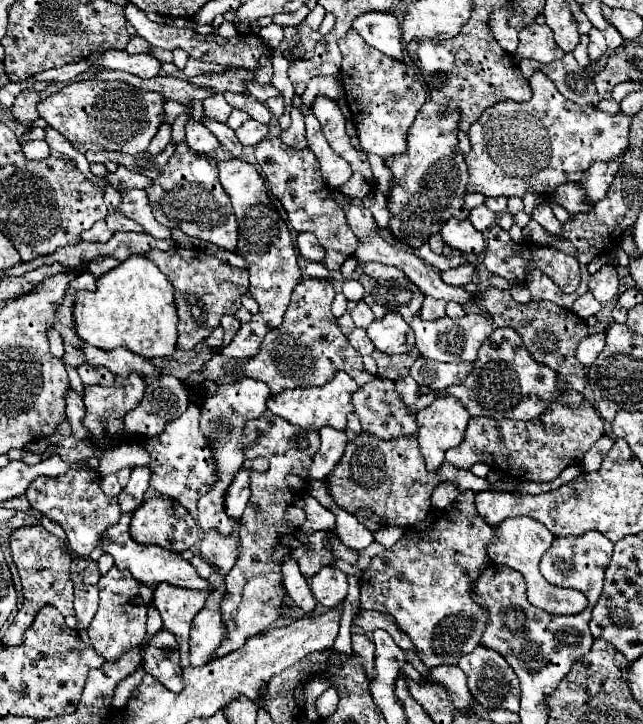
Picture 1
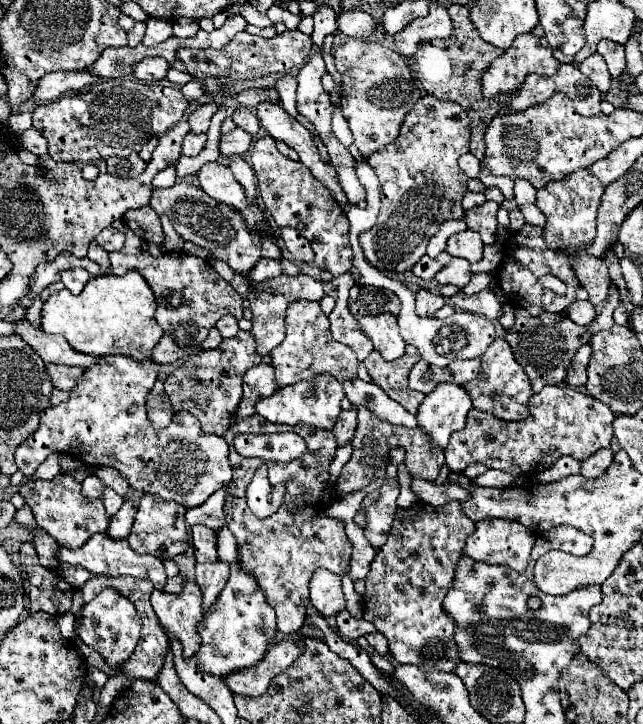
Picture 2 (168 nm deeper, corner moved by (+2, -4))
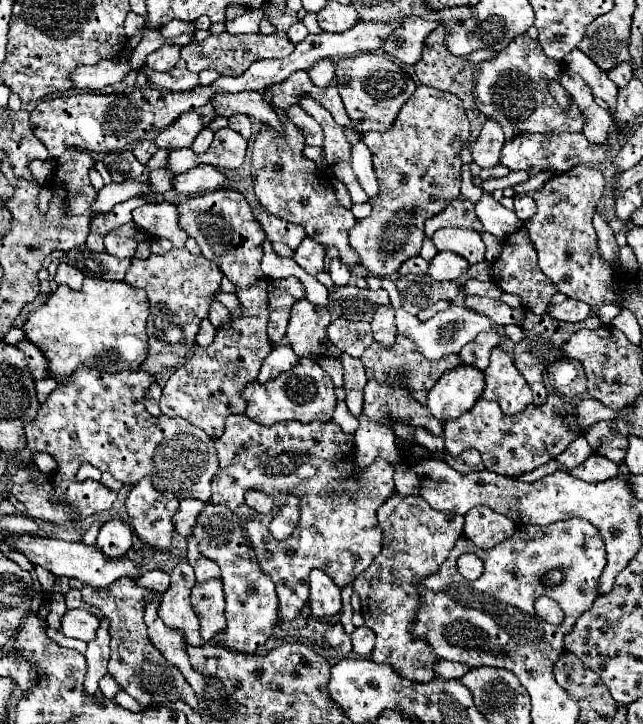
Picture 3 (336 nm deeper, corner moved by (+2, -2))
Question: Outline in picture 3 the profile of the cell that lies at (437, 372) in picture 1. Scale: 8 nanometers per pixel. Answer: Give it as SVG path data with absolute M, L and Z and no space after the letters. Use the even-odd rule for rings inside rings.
M496 330L480 332L480 334L478 334L472 342L468 342L468 346L464 346L464 350L460 352L462 364L470 364L470 366L476 366L476 368L484 370L484 368L488 366L492 348L502 346L504 340L506 340L506 336L500 334L500 332L496 332Z

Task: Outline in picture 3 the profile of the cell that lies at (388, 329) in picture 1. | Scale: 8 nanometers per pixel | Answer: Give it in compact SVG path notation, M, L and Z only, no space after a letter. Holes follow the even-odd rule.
M378 306L374 320L372 320L372 332L374 332L374 340L382 342L384 346L392 346L392 342L396 338L392 306Z

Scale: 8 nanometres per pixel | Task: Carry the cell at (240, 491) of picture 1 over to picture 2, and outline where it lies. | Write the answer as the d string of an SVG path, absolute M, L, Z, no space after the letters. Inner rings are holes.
M218 490L214 492L200 508L192 508L186 512L186 524L204 524L212 530L220 530L226 524L226 512L224 504L228 498L228 490Z

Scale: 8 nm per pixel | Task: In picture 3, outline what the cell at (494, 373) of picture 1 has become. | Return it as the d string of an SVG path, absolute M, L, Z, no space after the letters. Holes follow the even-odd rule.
M500 348L490 356L490 366L484 370L486 388L482 398L500 404L502 412L514 416L532 402L532 392L524 382L522 374L514 368L512 358Z

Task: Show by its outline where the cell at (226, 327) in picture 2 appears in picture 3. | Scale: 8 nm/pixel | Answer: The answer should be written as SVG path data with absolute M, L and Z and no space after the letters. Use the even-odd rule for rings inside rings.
M214 300L212 306L210 306L210 312L208 312L208 320L212 322L214 328L220 328L220 326L228 326L228 322L230 322L232 318L230 318L228 308L226 308L224 304L220 304L218 300Z

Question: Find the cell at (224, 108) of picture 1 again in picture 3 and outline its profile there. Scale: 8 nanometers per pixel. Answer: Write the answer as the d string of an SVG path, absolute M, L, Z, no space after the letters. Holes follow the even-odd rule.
M186 112L182 114L176 122L172 122L172 126L164 128L158 136L156 136L156 146L164 148L164 150L172 150L172 148L190 148L196 134L204 128L202 116L196 112Z

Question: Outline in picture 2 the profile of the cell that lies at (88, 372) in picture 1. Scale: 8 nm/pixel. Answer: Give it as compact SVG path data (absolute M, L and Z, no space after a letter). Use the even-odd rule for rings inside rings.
M46 364L46 366L48 366L48 374L52 376L52 382L56 384L56 388L62 390L72 390L84 374L84 368L78 366L54 366L54 364Z

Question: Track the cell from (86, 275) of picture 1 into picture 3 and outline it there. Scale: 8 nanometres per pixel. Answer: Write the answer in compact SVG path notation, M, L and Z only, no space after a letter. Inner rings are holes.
M60 262L54 280L56 280L58 284L66 284L66 286L70 286L70 288L74 288L74 290L80 290L80 288L82 288L82 280L84 280L84 274L82 274L80 270L72 268L70 264Z

